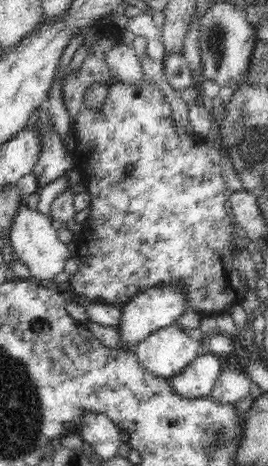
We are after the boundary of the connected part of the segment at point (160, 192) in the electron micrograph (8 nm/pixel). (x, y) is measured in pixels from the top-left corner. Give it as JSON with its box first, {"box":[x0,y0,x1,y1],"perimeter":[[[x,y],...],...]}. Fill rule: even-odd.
{"box":[62,30,249,319],"perimeter":[[[109,30],[107,34],[103,34],[98,39],[98,42],[95,42],[87,49],[87,55],[77,71],[73,72],[67,68],[65,70],[64,79],[62,79],[62,100],[64,101],[67,111],[70,113],[72,125],[74,125],[72,134],[75,136],[75,139],[77,139],[75,151],[70,153],[70,155],[75,158],[77,168],[84,178],[83,182],[86,186],[86,193],[89,193],[91,197],[91,215],[84,221],[84,228],[80,236],[76,237],[76,255],[80,263],[78,270],[72,275],[71,280],[73,289],[75,290],[74,295],[87,302],[122,306],[144,290],[152,289],[154,286],[174,285],[175,283],[179,283],[181,286],[187,285],[189,293],[188,310],[195,310],[200,316],[216,315],[224,319],[227,317],[229,310],[238,304],[242,304],[242,300],[249,292],[249,289],[247,279],[239,273],[235,266],[235,261],[233,260],[238,250],[237,247],[233,245],[235,225],[233,225],[233,221],[231,221],[231,217],[229,217],[229,213],[227,213],[227,207],[225,207],[230,193],[225,176],[225,160],[222,158],[222,151],[219,149],[218,144],[212,140],[203,140],[197,136],[188,134],[177,134],[175,121],[173,121],[172,118],[172,106],[157,84],[151,85],[150,87],[146,84],[125,85],[110,75],[105,57],[107,57],[107,53],[113,49],[113,46],[121,42],[121,35],[121,30]],[[107,80],[110,82],[108,83],[108,93],[104,104],[101,105],[100,109],[96,110],[87,107],[82,98],[85,91],[87,91],[89,86],[93,85],[93,83],[103,83]],[[128,165],[133,166],[131,173],[126,173],[126,167]]]}

